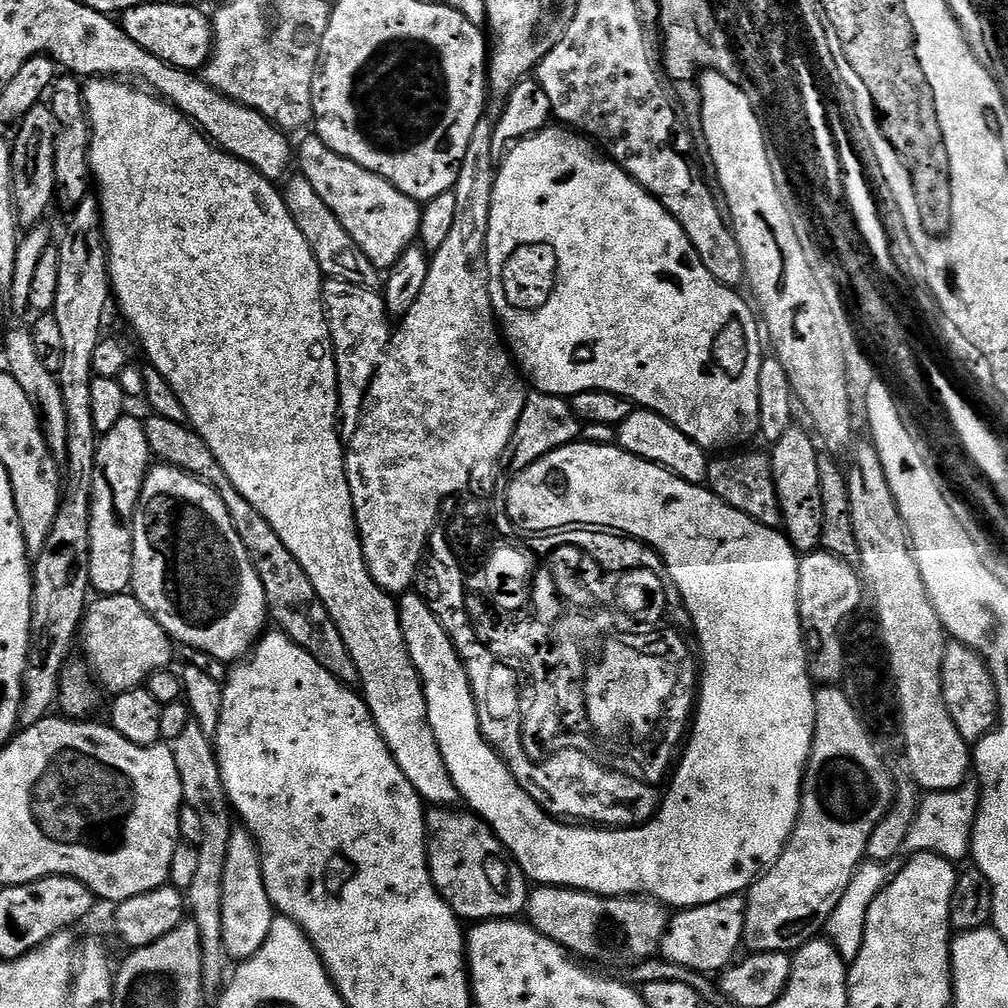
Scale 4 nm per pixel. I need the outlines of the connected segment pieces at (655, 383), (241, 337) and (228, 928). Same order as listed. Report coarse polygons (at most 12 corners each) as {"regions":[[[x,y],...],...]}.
{"regions":[[[589,137],[507,149],[488,289],[538,392],[712,454],[757,313]],[[168,101],[84,104],[115,307],[459,805],[362,554],[326,280]],[[233,827],[222,870],[224,950],[243,962],[274,909],[252,833]]]}

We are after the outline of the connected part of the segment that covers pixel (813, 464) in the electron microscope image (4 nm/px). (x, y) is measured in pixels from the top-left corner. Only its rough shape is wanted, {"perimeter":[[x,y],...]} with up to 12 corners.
{"perimeter":[[794,426],[770,448],[782,531],[800,554],[822,538],[820,452]]}

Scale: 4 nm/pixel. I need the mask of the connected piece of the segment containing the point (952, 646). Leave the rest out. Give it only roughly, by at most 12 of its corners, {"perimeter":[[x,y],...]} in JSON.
{"perimeter":[[945,643],[942,694],[970,746],[997,727],[1000,695],[970,646]]}

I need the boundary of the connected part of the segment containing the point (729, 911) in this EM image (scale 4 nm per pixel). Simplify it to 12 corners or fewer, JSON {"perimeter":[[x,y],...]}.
{"perimeter":[[727,896],[669,919],[659,955],[719,974],[744,943],[748,901]]}

